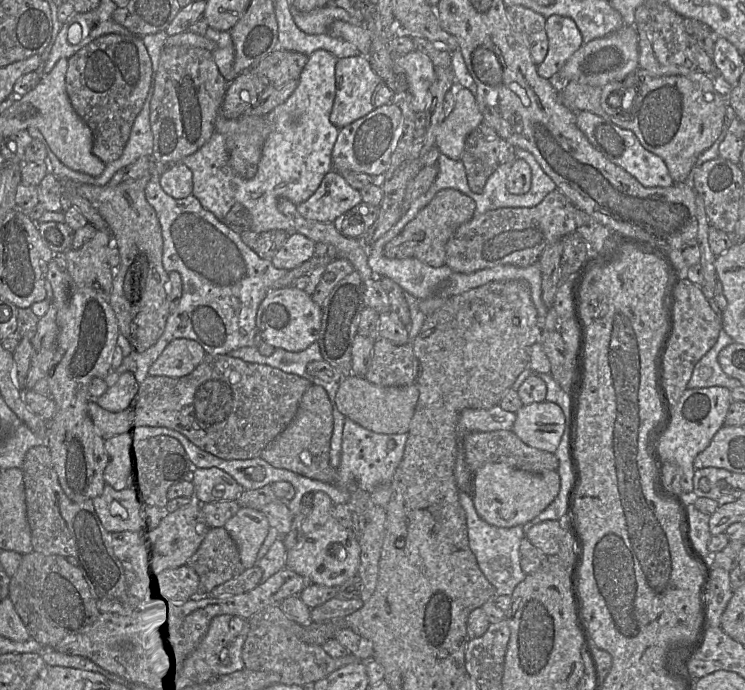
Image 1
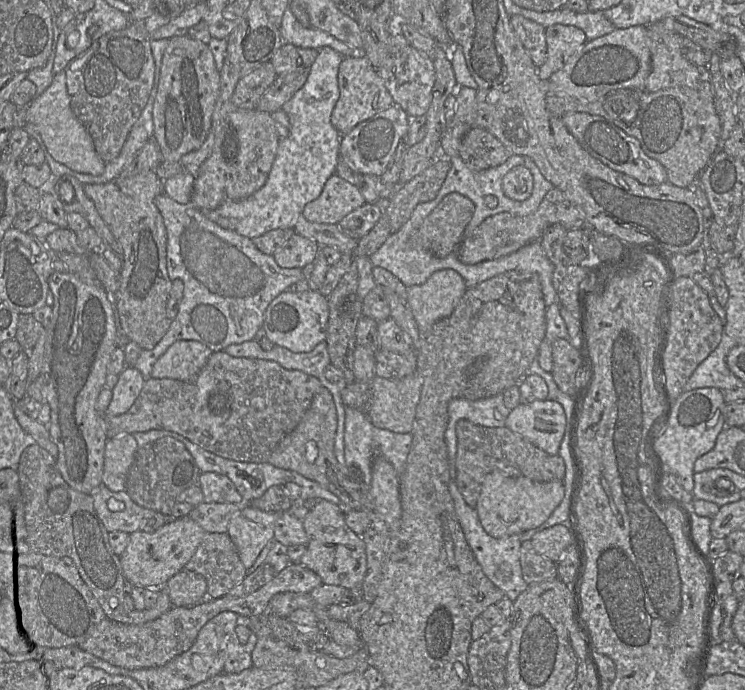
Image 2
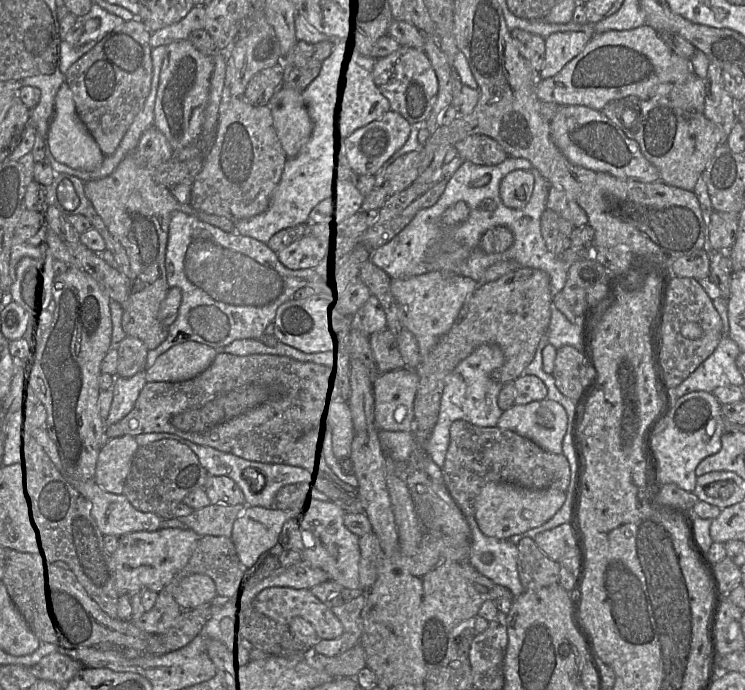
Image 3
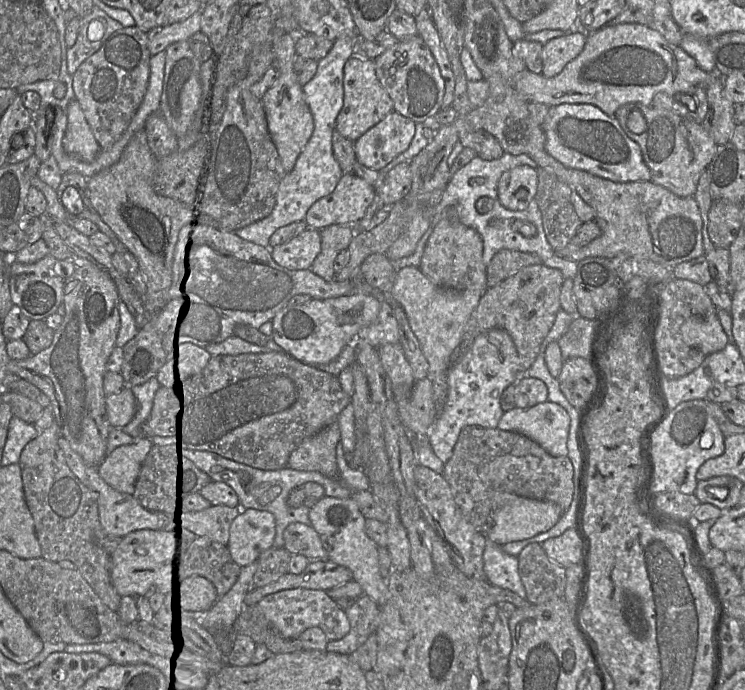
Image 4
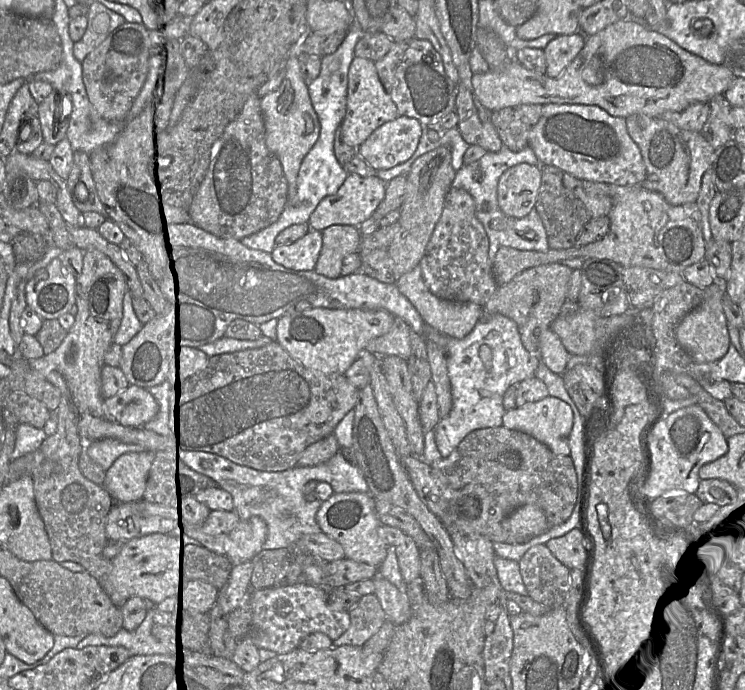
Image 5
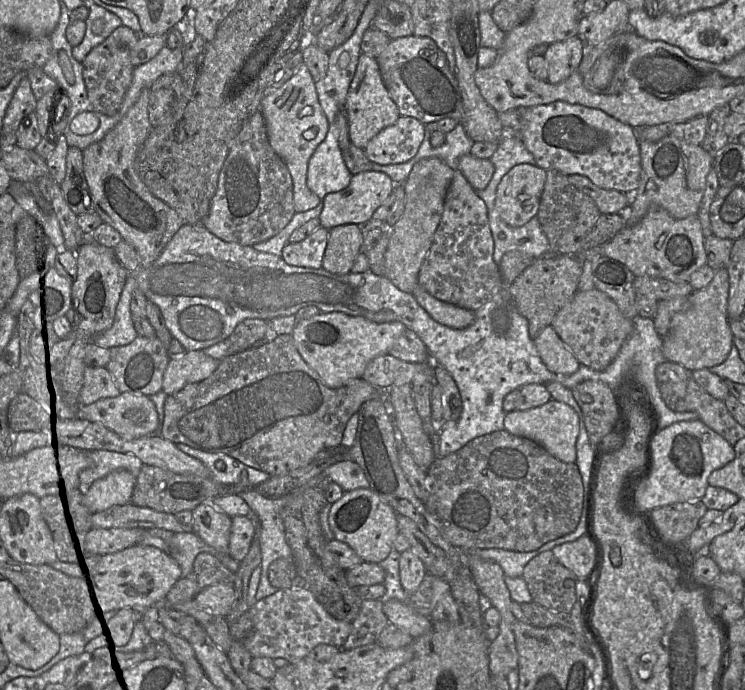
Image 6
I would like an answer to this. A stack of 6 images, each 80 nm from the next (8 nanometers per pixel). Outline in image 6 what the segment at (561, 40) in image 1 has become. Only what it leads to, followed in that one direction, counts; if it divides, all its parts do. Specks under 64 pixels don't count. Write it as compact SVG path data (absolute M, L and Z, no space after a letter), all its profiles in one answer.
M578 37L550 44L544 53L548 68L548 82L558 84L579 67L585 43Z

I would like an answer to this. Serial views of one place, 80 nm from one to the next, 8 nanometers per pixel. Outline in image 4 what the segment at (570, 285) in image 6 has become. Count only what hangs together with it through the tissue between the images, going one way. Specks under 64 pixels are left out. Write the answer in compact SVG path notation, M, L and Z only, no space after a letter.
M543 264L530 265L496 286L485 289L466 323L460 345L451 355L451 365L464 355L478 335L491 329L502 329L510 335L515 344L522 362L522 372L527 372L561 309L560 293L564 280L562 273L556 268Z

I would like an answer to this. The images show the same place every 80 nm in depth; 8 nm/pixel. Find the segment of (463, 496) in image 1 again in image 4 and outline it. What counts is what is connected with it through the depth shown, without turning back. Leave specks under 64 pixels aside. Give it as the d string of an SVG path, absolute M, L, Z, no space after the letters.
M487 540L483 552L483 568L489 583L511 590L526 599L526 589L519 574L518 557L507 554L501 549L501 545Z

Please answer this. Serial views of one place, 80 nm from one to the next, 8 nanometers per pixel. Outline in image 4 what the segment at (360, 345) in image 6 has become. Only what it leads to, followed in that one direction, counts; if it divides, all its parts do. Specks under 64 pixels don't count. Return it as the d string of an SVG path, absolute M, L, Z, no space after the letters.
M353 293L328 299L312 299L303 305L288 305L273 318L272 339L284 352L300 362L318 366L336 359L342 350L353 344L361 329L378 317L380 301L368 293Z

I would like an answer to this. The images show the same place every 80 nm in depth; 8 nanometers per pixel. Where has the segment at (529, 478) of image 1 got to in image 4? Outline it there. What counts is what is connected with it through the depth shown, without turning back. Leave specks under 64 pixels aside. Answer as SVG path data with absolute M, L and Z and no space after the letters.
M512 493L495 495L495 511L490 518L486 537L498 545L533 537L551 529L562 515L561 508L550 501L519 496Z

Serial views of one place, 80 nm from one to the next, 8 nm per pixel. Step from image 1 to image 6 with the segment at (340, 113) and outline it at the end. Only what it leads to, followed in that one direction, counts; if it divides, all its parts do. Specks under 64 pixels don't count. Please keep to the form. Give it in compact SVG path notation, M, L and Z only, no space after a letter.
M362 53L349 86L345 102L350 142L364 150L367 143L381 130L396 123L401 116L397 105L389 96L380 73L377 58Z

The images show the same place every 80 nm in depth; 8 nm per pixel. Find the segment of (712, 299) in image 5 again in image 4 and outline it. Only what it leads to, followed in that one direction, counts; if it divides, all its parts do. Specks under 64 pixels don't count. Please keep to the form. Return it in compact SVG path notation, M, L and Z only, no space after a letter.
M717 315L690 317L680 327L683 341L705 356L721 351L728 338Z

